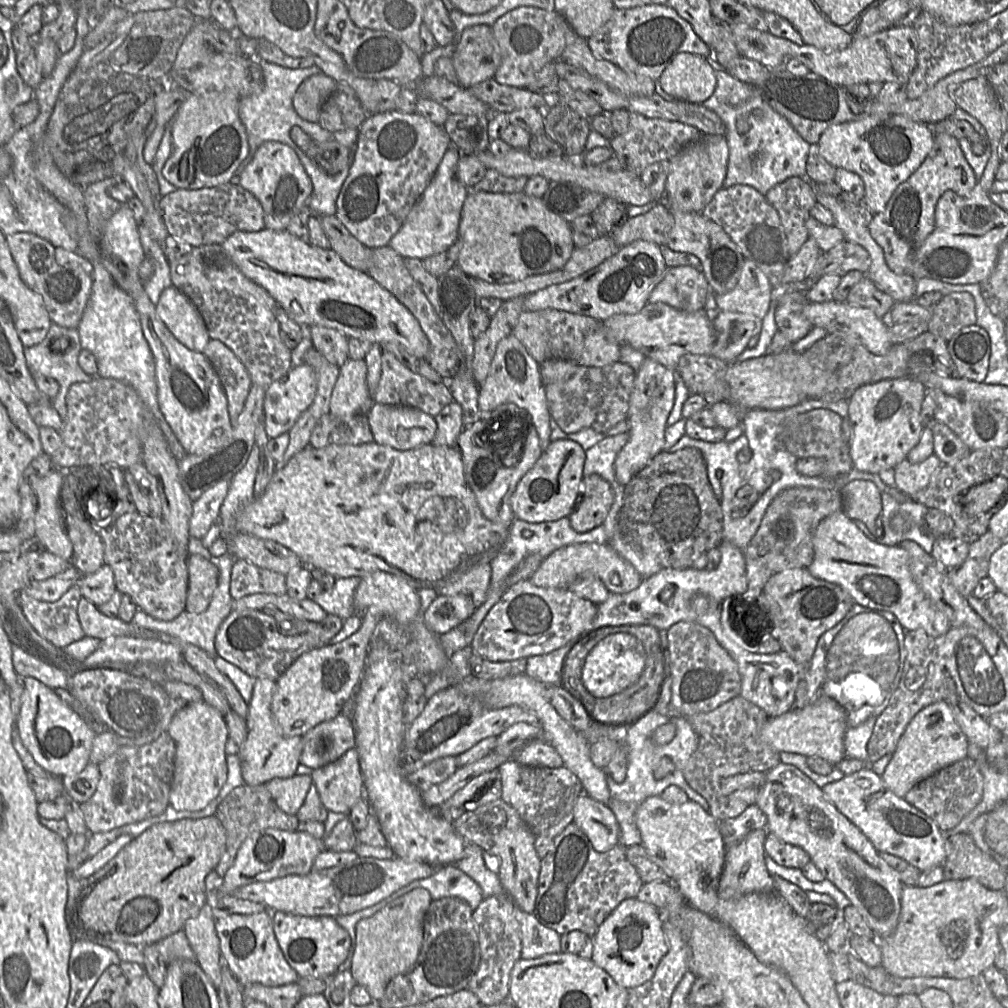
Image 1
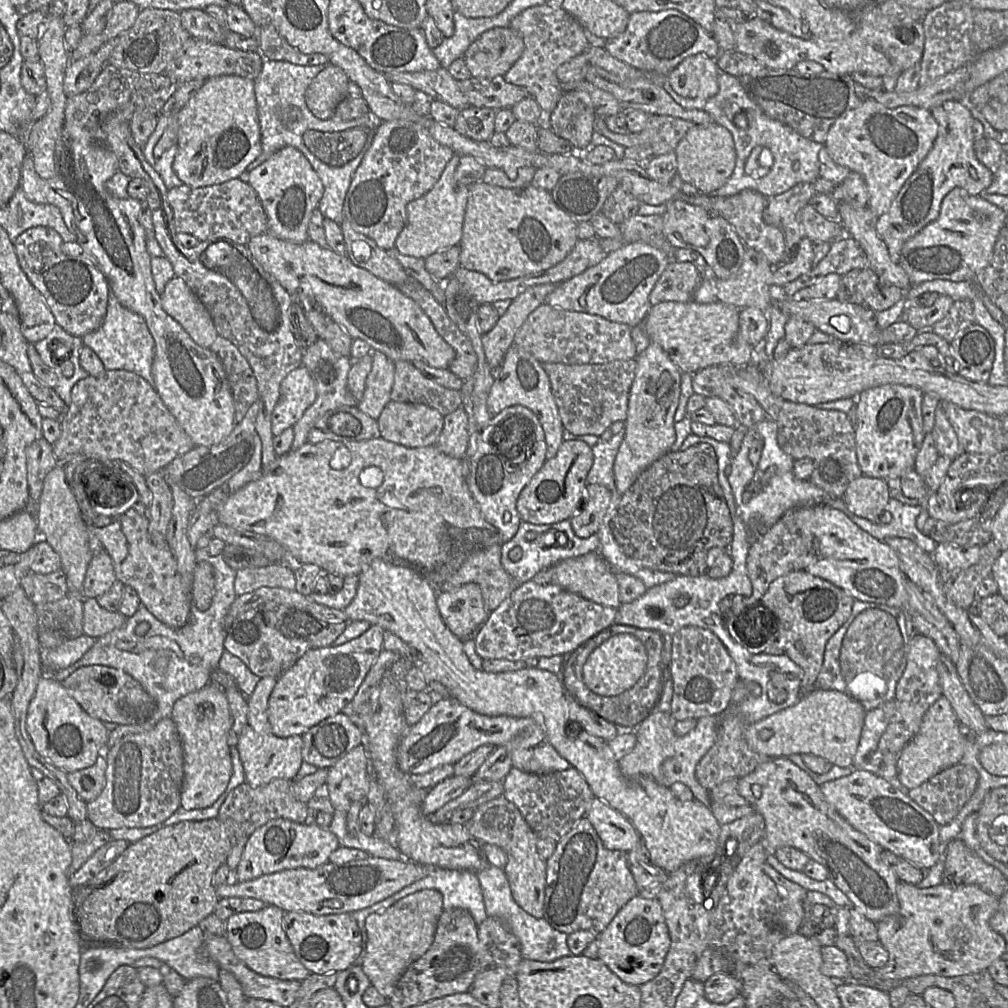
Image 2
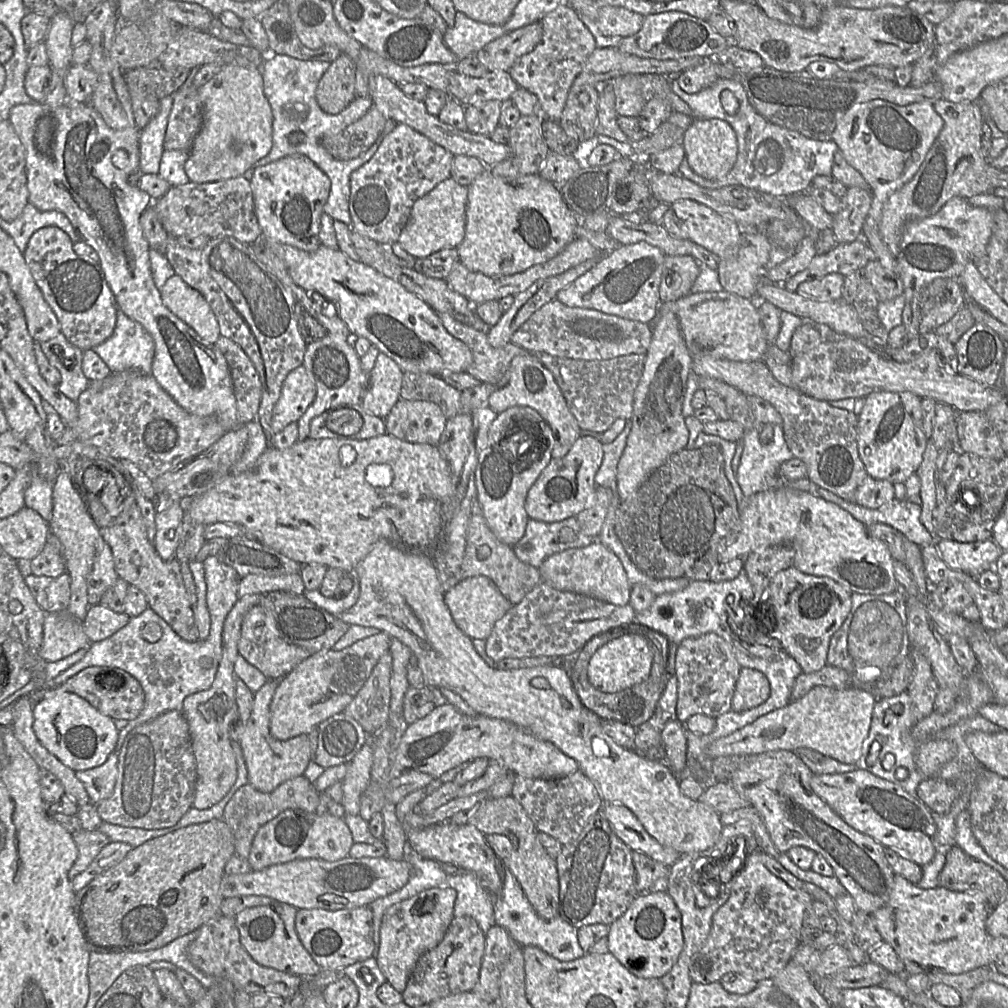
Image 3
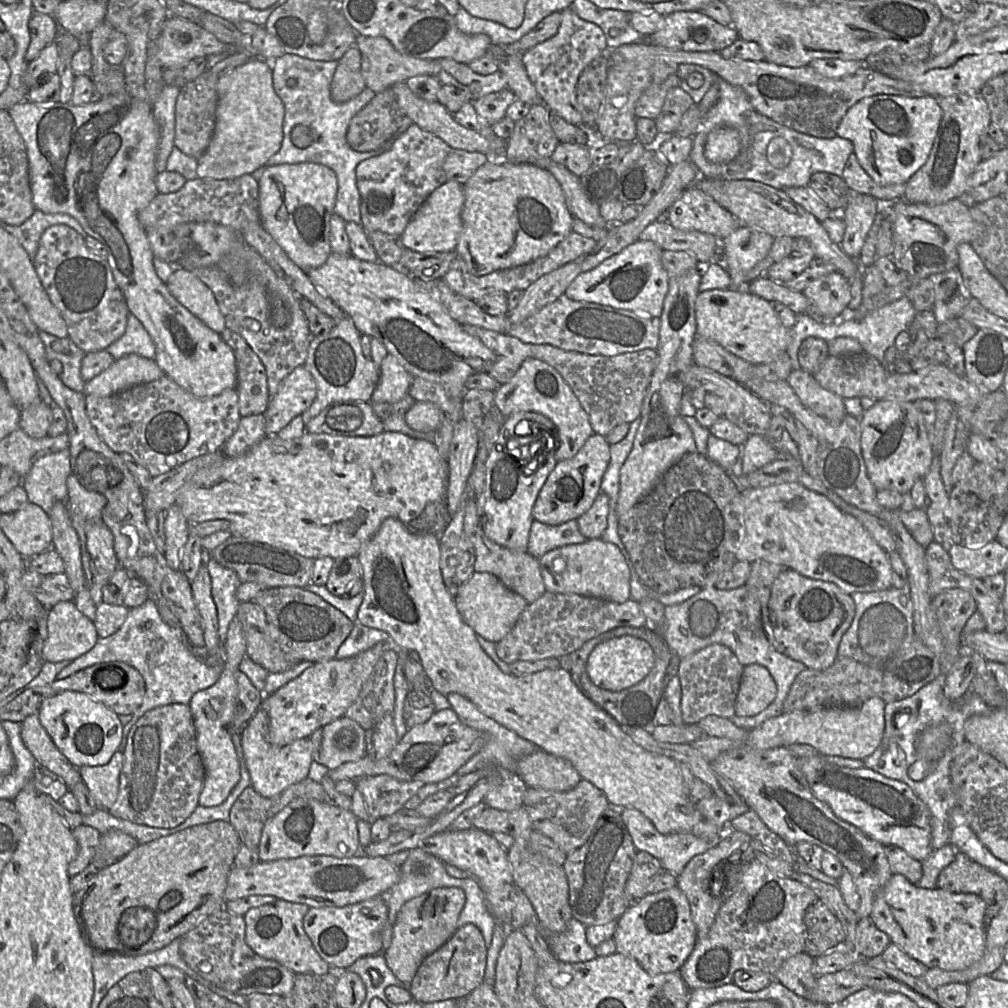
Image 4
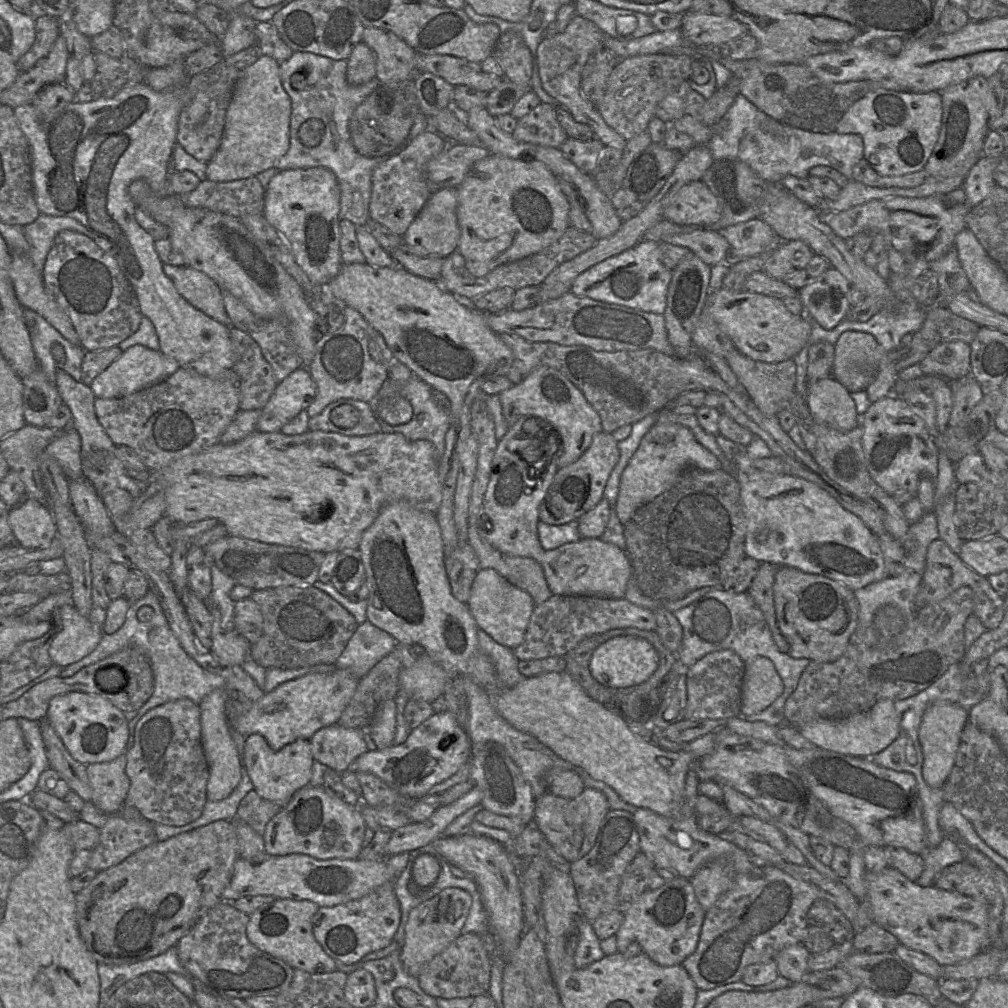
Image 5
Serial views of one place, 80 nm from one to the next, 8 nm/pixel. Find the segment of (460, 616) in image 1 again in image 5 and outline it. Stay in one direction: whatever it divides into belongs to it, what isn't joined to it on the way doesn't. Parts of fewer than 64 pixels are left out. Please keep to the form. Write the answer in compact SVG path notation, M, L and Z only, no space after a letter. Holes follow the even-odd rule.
M491 568L478 572L467 605L479 627L497 643L514 649L522 644L535 603L531 595Z

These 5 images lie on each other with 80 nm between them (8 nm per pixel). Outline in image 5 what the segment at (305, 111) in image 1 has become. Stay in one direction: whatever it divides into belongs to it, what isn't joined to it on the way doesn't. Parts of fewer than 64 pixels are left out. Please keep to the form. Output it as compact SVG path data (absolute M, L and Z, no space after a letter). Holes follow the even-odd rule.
M364 42L356 44L347 59L346 80L350 85L361 85L375 78L376 58Z

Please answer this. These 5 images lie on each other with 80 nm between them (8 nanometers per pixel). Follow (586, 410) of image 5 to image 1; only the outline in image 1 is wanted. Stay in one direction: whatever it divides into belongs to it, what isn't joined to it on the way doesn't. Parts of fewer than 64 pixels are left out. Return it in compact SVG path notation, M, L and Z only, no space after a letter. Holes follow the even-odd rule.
M513 334L503 338L497 345L488 375L484 383L480 385L478 405L482 412L498 413L497 408L508 403L514 403L527 410L538 433L541 448L545 450L552 442L550 439L551 415L539 365Z

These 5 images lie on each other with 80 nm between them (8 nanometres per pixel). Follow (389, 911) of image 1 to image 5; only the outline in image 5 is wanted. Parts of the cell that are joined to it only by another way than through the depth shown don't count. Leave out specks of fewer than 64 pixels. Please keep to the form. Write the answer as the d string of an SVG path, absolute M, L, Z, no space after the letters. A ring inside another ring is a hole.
M447 888L411 910L400 949L403 968L409 975L418 977L430 960L462 934L471 904L472 896L467 891Z

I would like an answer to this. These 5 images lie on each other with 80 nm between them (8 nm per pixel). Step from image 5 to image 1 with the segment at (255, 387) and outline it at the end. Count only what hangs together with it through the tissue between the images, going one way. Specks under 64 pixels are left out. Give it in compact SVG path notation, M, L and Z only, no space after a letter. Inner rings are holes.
M210 339L202 353L215 370L225 392L233 429L253 384L251 377L234 352L219 340Z

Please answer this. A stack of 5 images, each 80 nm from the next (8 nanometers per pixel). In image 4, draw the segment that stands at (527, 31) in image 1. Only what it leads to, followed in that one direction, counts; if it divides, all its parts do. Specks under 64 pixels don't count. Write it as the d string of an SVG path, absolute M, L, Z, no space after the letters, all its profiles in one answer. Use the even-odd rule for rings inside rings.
M572 8L561 11L561 23L555 35L523 54L523 64L542 103L568 123L582 126L582 117L577 109L576 87L584 69L601 54L608 52L605 34L596 24L581 19Z

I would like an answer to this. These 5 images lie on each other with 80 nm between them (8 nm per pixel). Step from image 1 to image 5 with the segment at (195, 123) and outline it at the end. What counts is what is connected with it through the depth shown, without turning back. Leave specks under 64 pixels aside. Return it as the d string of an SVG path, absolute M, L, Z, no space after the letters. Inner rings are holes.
M262 55L241 71L235 84L222 140L214 156L207 162L205 180L240 180L272 168L289 149L290 117L291 99L280 79L279 63Z

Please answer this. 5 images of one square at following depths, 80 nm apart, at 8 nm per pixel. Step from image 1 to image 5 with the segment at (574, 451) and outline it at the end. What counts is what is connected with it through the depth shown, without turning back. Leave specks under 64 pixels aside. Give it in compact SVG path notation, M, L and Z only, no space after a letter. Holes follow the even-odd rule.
M597 433L589 448L574 463L559 468L539 507L539 519L549 525L563 525L578 520L603 498L609 476L618 463L618 441L612 433Z

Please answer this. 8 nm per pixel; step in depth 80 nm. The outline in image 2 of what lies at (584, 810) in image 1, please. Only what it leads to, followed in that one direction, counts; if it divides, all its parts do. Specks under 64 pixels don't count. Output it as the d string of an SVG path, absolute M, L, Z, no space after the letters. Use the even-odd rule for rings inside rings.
M593 799L585 818L591 822L607 849L629 852L641 848L641 836L632 822L600 799Z

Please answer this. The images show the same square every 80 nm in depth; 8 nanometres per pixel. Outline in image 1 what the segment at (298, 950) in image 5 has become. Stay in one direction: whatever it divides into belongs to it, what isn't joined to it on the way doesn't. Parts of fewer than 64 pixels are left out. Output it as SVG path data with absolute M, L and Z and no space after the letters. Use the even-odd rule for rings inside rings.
M272 912L242 915L232 914L215 921L220 951L228 969L241 985L260 983L265 986L283 986L298 982L298 973L285 959L273 929Z

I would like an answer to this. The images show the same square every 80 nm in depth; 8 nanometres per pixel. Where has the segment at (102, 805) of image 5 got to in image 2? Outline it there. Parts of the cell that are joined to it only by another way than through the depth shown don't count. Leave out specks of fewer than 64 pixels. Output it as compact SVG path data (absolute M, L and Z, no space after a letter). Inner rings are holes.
M100 755L92 766L68 773L69 783L86 803L95 800L104 789L106 768L106 759Z

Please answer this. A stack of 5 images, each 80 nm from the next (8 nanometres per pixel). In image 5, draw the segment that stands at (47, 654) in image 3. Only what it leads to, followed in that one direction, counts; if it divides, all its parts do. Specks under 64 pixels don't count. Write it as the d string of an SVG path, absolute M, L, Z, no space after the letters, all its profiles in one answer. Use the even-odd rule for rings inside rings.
M74 604L59 609L61 628L54 637L49 655L53 664L66 667L90 654L102 637L102 629L79 613Z

